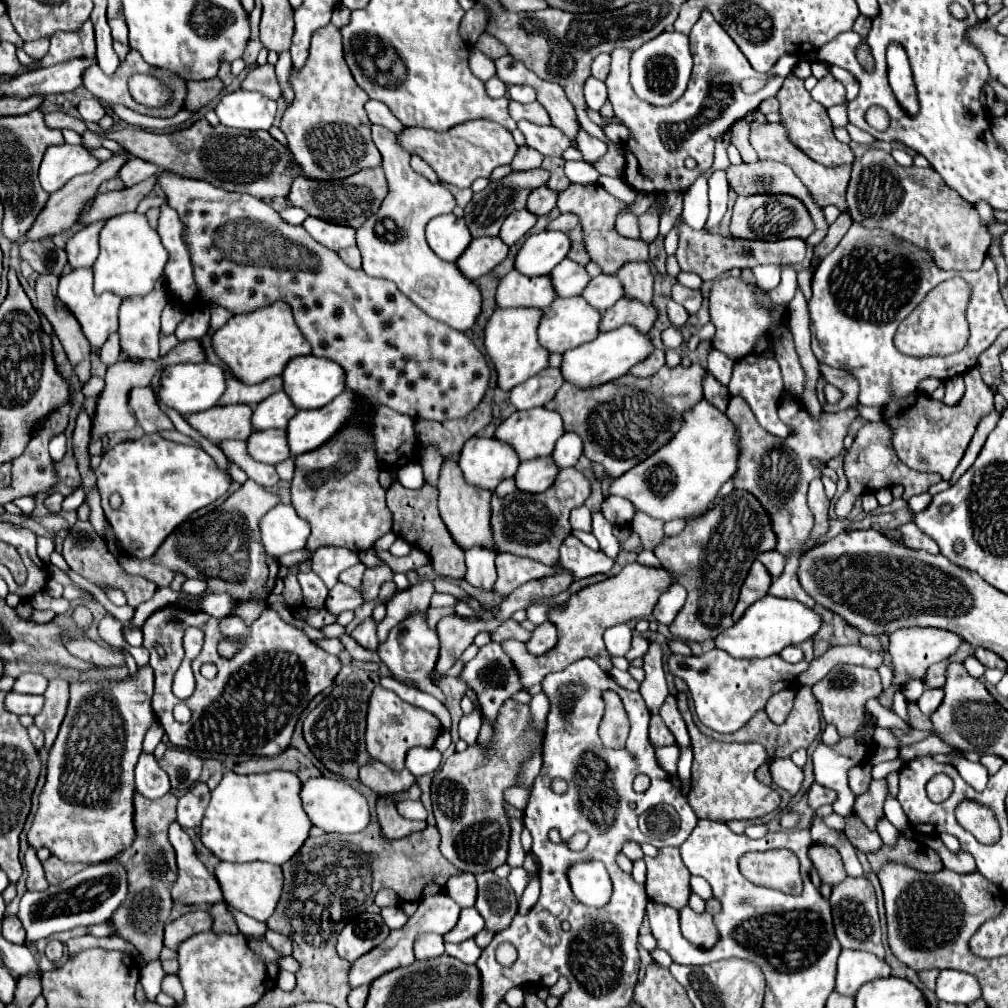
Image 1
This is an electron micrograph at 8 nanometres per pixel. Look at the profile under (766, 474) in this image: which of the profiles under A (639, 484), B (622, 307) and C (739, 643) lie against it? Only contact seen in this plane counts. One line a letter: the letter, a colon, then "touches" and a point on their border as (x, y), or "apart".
A: touches (736, 442)
B: apart
C: touches (791, 599)

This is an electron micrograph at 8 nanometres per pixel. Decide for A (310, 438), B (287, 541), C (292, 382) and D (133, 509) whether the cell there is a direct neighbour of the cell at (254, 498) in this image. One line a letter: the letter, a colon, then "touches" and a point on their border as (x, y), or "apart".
A: apart
B: touches (259, 530)
C: apart
D: touches (157, 550)

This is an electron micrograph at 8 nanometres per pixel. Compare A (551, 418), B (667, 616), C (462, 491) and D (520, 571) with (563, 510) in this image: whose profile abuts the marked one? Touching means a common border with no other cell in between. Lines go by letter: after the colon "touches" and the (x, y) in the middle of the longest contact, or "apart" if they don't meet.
A: apart
B: apart
C: touches (491, 525)
D: touches (527, 557)

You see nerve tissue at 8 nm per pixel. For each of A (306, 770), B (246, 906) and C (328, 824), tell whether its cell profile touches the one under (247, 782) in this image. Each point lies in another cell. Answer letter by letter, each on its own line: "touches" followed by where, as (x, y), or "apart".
A: touches (269, 771)
B: touches (251, 861)
C: touches (302, 806)

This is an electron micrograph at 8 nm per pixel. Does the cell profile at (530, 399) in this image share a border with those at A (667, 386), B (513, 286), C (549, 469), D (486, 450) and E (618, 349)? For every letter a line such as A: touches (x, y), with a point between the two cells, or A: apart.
A: touches (555, 394)
B: apart
C: apart
D: apart
E: touches (561, 376)

